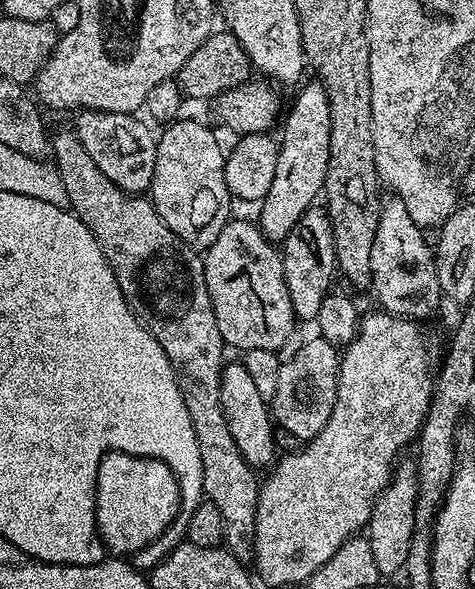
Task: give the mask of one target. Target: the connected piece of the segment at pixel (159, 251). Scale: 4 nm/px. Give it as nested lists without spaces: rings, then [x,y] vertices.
[[[75,132],[53,134],[52,161],[64,183],[64,191],[68,191],[69,208],[92,231],[100,251],[104,251],[104,259],[108,259],[116,275],[116,283],[120,283],[120,291],[134,316],[154,336],[156,343],[160,343],[164,355],[168,355],[170,365],[174,369],[174,378],[178,380],[180,395],[184,399],[184,407],[188,407],[188,415],[192,419],[192,431],[196,431],[205,500],[216,503],[220,516],[224,519],[225,548],[229,549],[236,560],[249,562],[254,551],[256,503],[260,481],[259,478],[254,478],[257,477],[255,470],[251,469],[244,455],[240,455],[240,447],[236,447],[236,439],[232,439],[232,431],[228,431],[224,407],[220,407],[224,342],[220,335],[220,327],[216,327],[216,315],[212,311],[212,299],[208,295],[206,276],[202,270],[203,262],[195,250],[184,244],[164,224],[154,209],[153,200],[142,195],[126,193],[120,187],[116,187],[116,183],[112,183],[112,179],[108,179],[108,175],[104,175],[104,171],[100,171],[96,163],[92,163],[92,155],[84,151]]]

